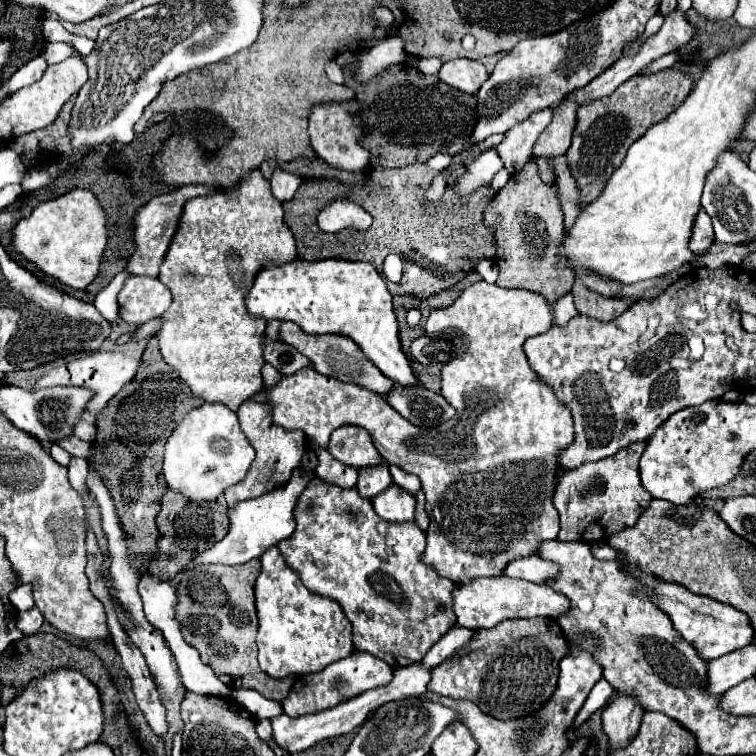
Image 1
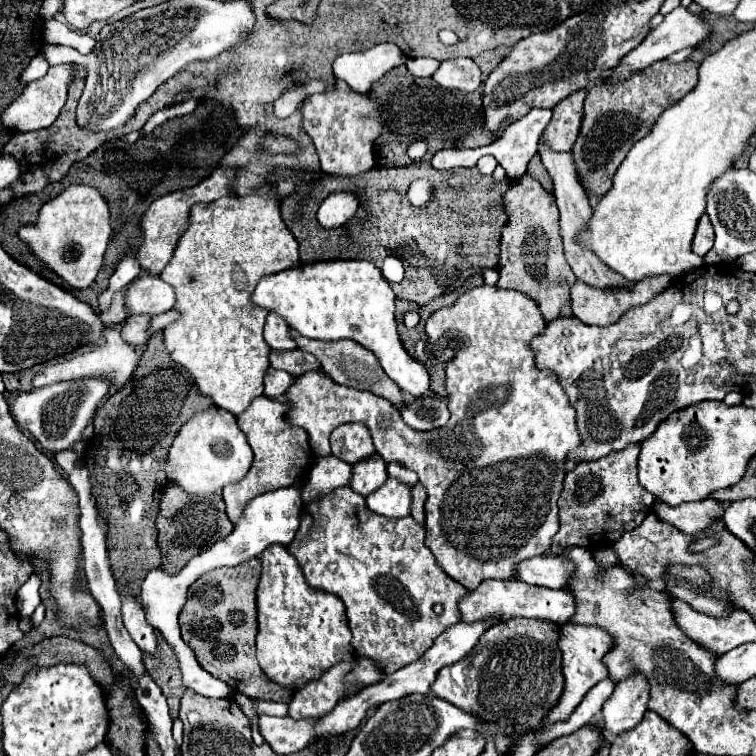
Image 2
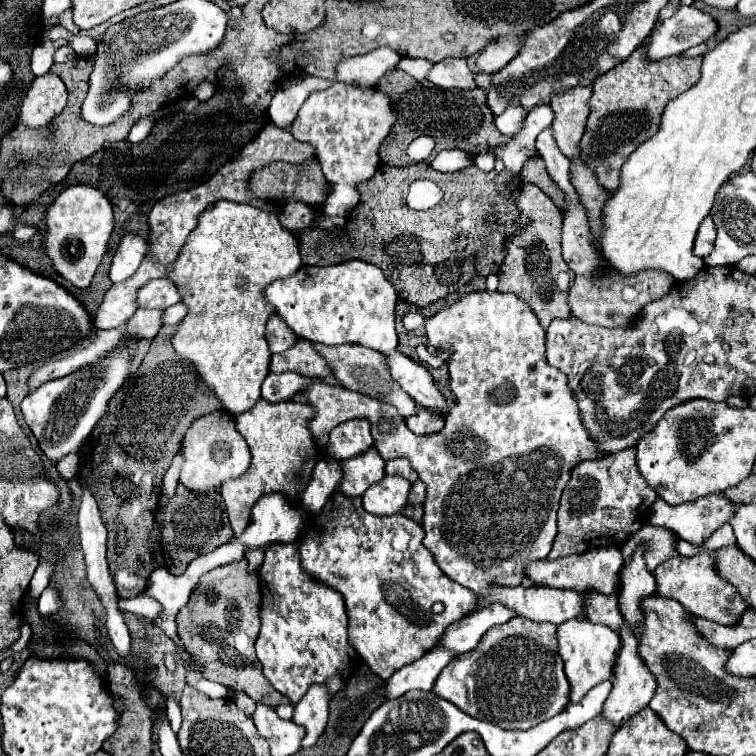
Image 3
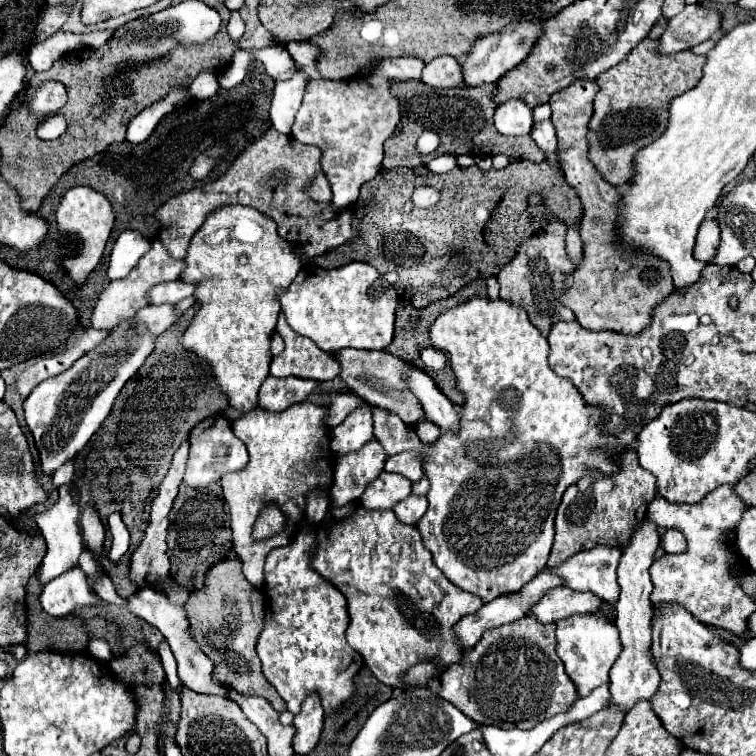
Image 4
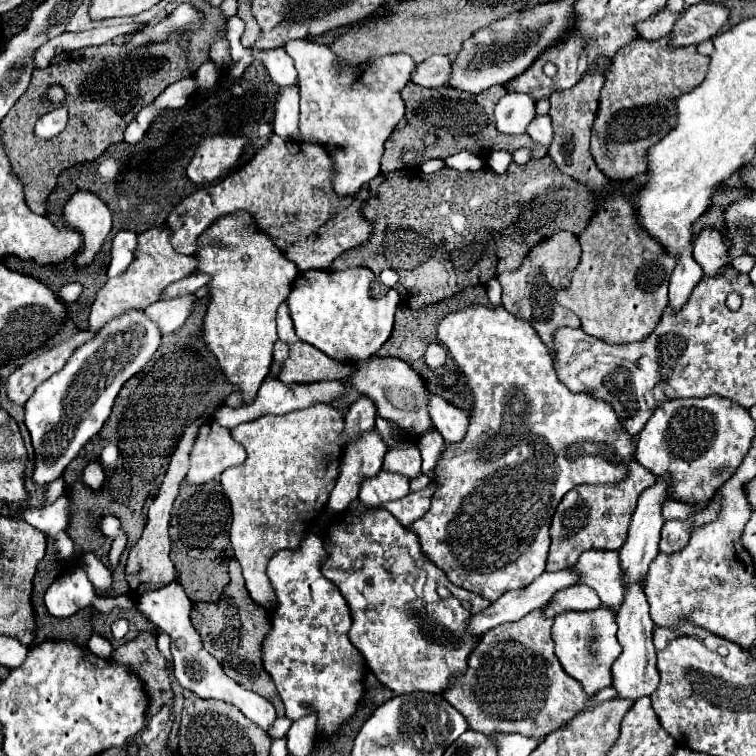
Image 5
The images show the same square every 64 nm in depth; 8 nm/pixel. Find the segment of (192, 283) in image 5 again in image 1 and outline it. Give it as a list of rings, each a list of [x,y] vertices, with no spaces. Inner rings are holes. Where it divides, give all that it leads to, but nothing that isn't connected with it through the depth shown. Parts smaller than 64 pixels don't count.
[[[130,276],[118,294],[120,318],[134,328],[162,316],[170,302],[170,290],[160,280],[144,276]]]

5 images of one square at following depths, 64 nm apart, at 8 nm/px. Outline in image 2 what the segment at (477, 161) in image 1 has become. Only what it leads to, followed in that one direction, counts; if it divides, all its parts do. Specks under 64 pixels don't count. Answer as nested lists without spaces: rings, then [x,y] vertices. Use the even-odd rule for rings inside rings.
[[[482,156],[482,158],[478,160],[478,164],[476,164],[478,172],[484,174],[484,176],[490,176],[490,174],[496,170],[496,166],[498,166],[498,162],[496,162],[494,156]]]

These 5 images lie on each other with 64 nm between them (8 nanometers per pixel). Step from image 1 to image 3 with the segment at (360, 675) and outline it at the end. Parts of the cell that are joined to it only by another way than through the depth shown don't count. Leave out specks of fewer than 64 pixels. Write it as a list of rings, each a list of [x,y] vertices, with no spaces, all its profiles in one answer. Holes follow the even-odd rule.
[[[314,684],[300,698],[300,702],[294,704],[292,720],[306,728],[306,740],[302,742],[302,748],[314,746],[318,736],[322,734],[324,724],[328,722],[330,700],[332,694],[328,692],[328,684]]]

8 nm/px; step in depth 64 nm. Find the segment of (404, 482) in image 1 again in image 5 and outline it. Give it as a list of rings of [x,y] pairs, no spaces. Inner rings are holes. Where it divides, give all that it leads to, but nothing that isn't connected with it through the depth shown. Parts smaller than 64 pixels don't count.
[[[398,446],[398,448],[390,448],[386,452],[382,468],[404,474],[408,478],[416,478],[422,472],[420,466],[422,466],[422,460],[420,460],[418,446]]]

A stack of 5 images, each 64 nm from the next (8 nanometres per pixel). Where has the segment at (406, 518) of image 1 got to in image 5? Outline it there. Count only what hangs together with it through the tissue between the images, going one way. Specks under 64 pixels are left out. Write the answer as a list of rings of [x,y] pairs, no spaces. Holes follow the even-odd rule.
[[[380,472],[374,478],[364,480],[362,488],[360,488],[360,496],[358,500],[364,506],[370,508],[378,508],[386,502],[392,500],[400,500],[410,492],[410,480],[402,474],[394,474],[394,472]]]

